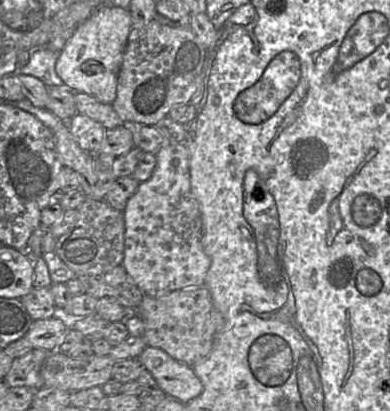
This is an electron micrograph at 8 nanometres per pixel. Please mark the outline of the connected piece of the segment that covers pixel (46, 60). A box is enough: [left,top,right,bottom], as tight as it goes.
[17,46,64,87]

